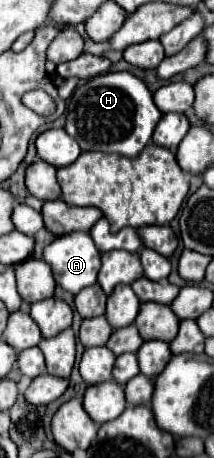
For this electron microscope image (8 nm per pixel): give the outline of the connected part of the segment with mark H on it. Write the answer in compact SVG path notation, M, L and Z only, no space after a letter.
M106 72L86 80L68 100L66 132L80 144L82 150L118 152L122 156L136 156L152 138L162 112L152 100L146 84L130 72Z

